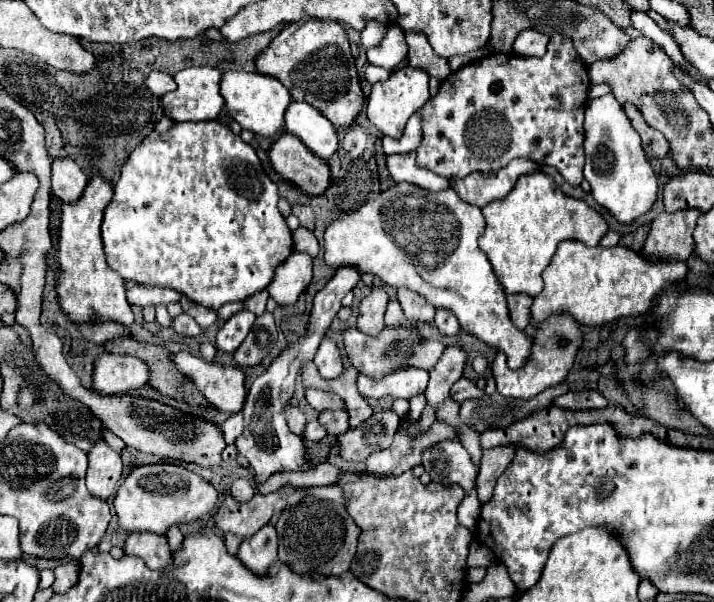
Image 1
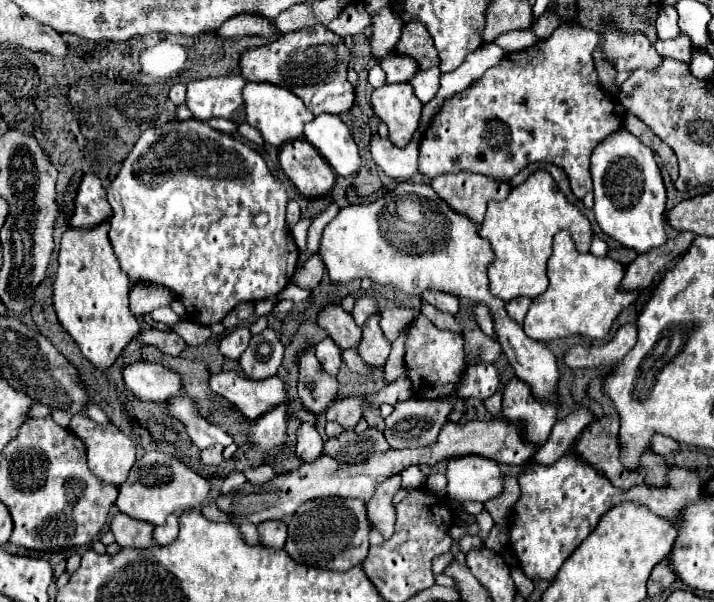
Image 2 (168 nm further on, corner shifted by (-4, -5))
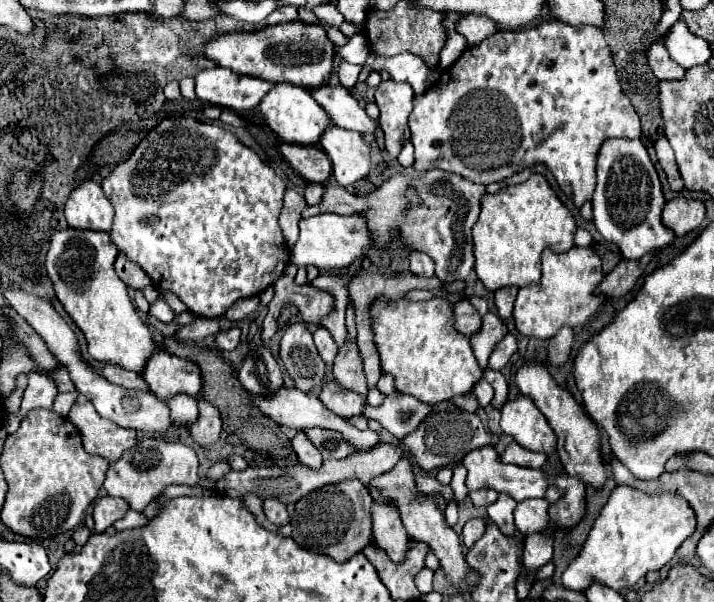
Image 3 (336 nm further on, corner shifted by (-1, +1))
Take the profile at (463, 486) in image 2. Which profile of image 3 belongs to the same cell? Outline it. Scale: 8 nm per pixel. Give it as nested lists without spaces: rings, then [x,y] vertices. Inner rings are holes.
[[[481,447],[481,449],[467,453],[463,459],[463,465],[469,471],[465,483],[471,491],[493,489],[499,495],[505,493],[505,495],[513,497],[515,501],[525,501],[525,499],[533,499],[533,497],[543,497],[545,489],[549,485],[549,481],[545,479],[545,473],[541,469],[521,469],[517,465],[505,465],[493,447]]]

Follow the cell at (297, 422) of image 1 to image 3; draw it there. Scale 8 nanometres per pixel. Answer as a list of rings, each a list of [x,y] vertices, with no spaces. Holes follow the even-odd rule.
[[[297,431],[297,435],[293,437],[293,441],[291,441],[291,445],[293,445],[293,449],[295,449],[295,453],[297,453],[297,459],[303,463],[303,465],[307,465],[307,467],[311,467],[311,469],[317,469],[319,465],[321,465],[321,453],[317,451],[317,447],[305,437],[305,431]]]

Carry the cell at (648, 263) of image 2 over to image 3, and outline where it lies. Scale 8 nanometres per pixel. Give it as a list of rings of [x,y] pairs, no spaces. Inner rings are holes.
[[[621,259],[621,263],[599,283],[597,293],[605,293],[607,297],[623,297],[635,287],[635,281],[641,273],[641,261]]]

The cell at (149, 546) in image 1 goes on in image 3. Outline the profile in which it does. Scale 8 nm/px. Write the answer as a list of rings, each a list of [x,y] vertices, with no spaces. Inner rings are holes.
[[[101,497],[95,501],[93,507],[93,519],[95,519],[95,531],[103,533],[107,527],[111,527],[115,521],[125,517],[129,505],[115,497]]]

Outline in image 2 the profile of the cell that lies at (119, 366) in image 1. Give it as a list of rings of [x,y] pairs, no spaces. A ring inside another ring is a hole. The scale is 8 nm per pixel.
[[[138,361],[124,369],[126,387],[142,401],[164,401],[182,389],[180,373],[160,365]]]

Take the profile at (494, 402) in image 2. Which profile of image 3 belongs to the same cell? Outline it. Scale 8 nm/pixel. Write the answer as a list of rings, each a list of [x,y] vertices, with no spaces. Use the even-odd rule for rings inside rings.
[[[481,379],[481,381],[473,387],[473,393],[475,393],[475,397],[477,397],[477,401],[479,401],[481,407],[487,407],[487,405],[493,401],[493,387],[491,387],[485,379]]]

